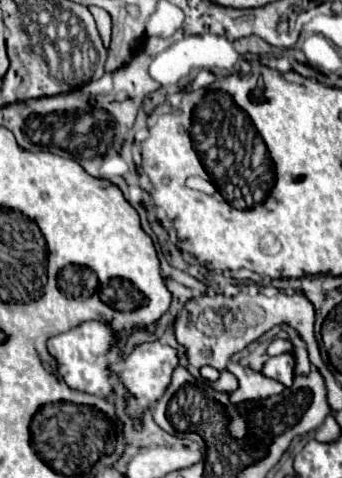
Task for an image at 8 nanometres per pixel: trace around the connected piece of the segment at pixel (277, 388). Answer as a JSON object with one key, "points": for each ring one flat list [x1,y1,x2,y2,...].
{"points":[[229,363,227,369,237,377,239,387,231,393,231,403,241,401,253,401,253,399,265,399,271,395,281,393,285,387,281,383,275,383,275,379,267,379,263,373,253,371,239,363]]}

